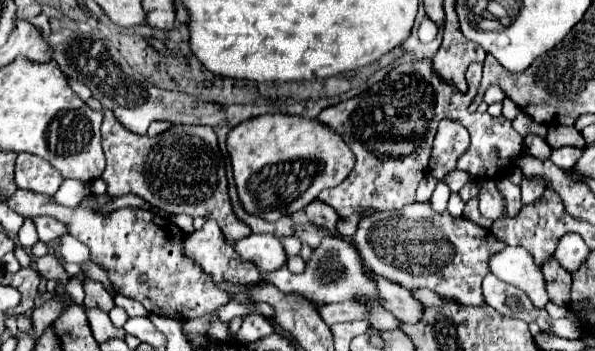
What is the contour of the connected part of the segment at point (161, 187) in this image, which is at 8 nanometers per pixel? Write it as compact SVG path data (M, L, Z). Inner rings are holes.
M103 109L103 115L105 115L105 119L101 125L101 133L103 133L103 151L107 157L107 167L105 167L105 173L101 175L101 179L107 183L107 193L111 193L111 197L135 193L135 195L141 195L143 199L147 199L147 203L151 203L159 211L165 211L171 215L187 213L191 217L201 215L207 219L215 219L219 223L219 227L223 229L225 237L231 241L237 241L237 239L251 235L251 229L243 221L239 221L233 213L231 199L227 193L225 157L221 155L221 151L217 147L217 135L211 127L173 125L165 133L159 133L155 137L147 137L147 135L137 135L137 133L125 129L117 121L113 111Z

